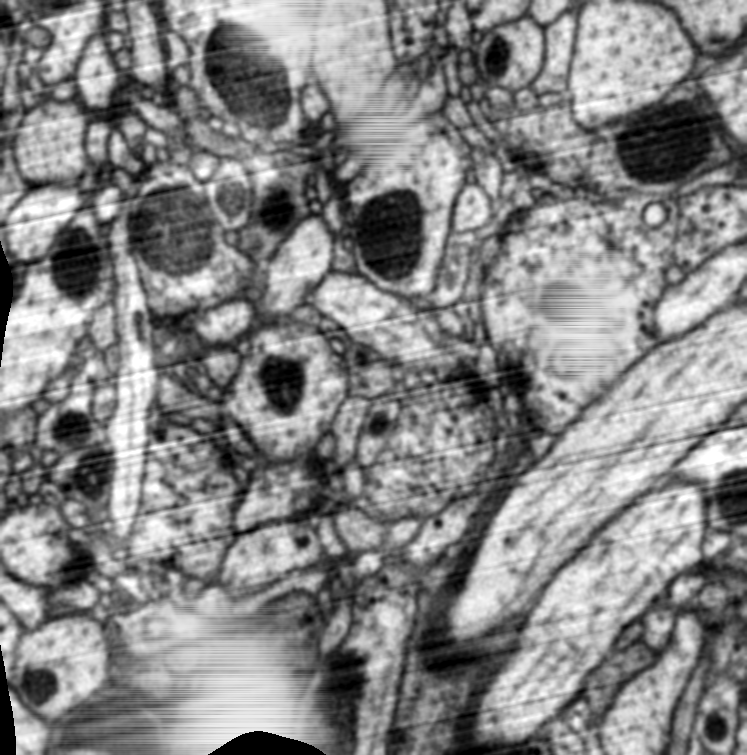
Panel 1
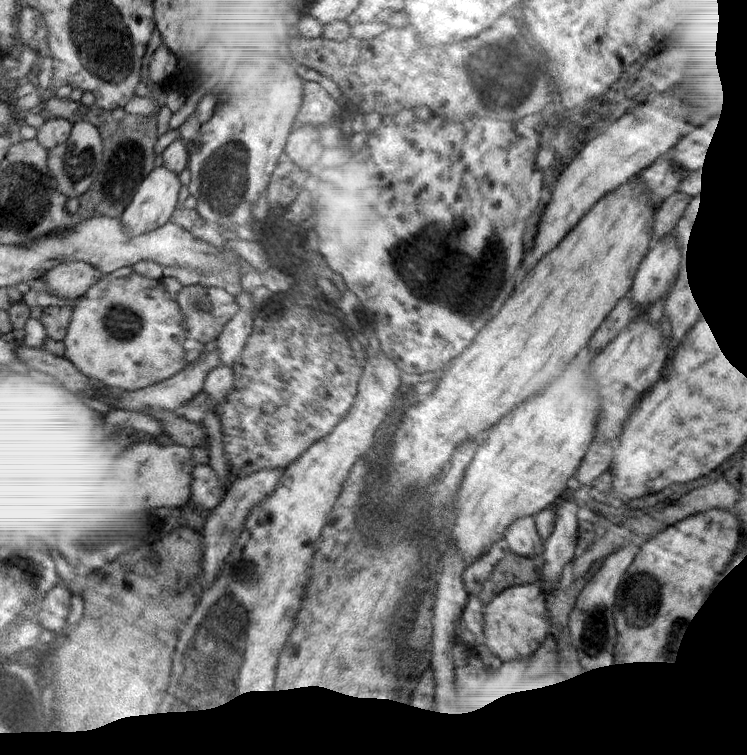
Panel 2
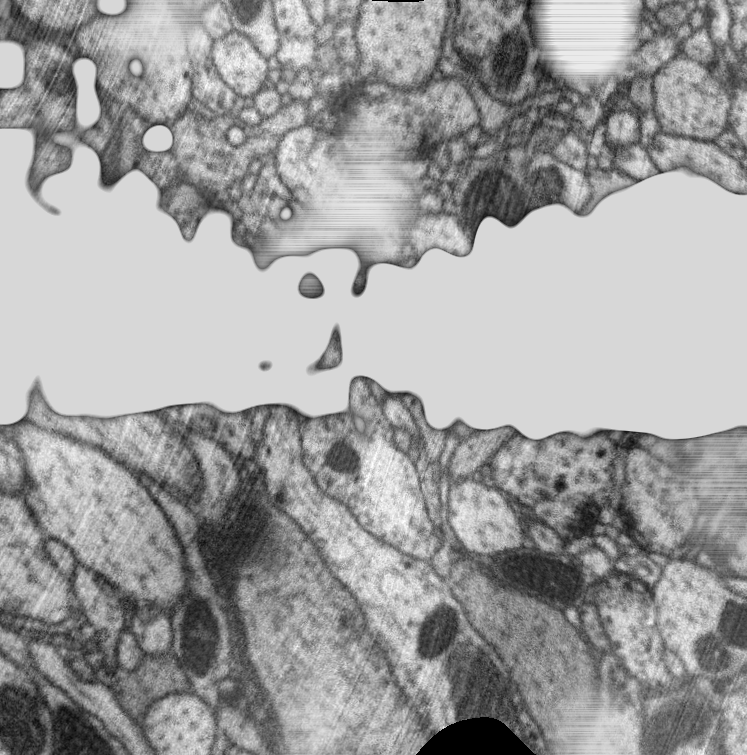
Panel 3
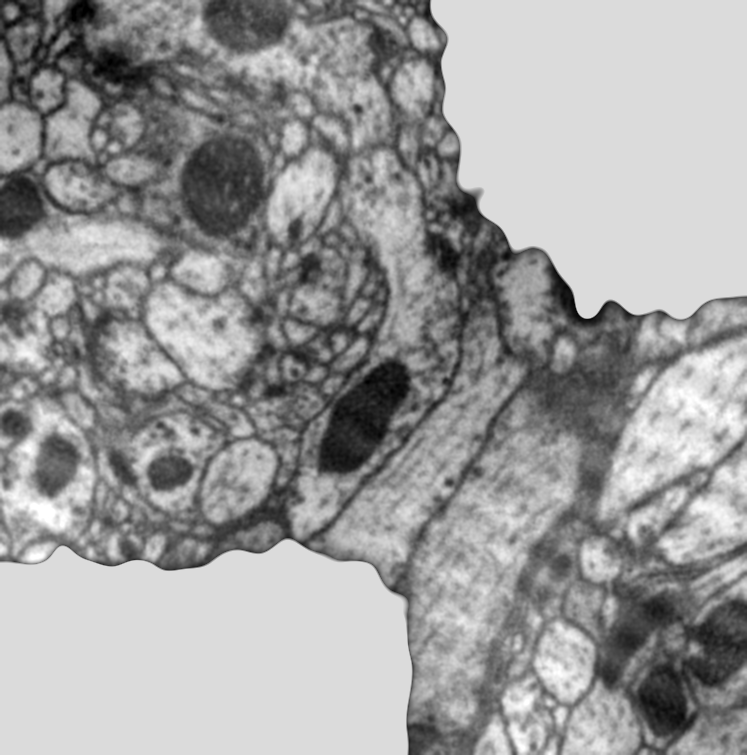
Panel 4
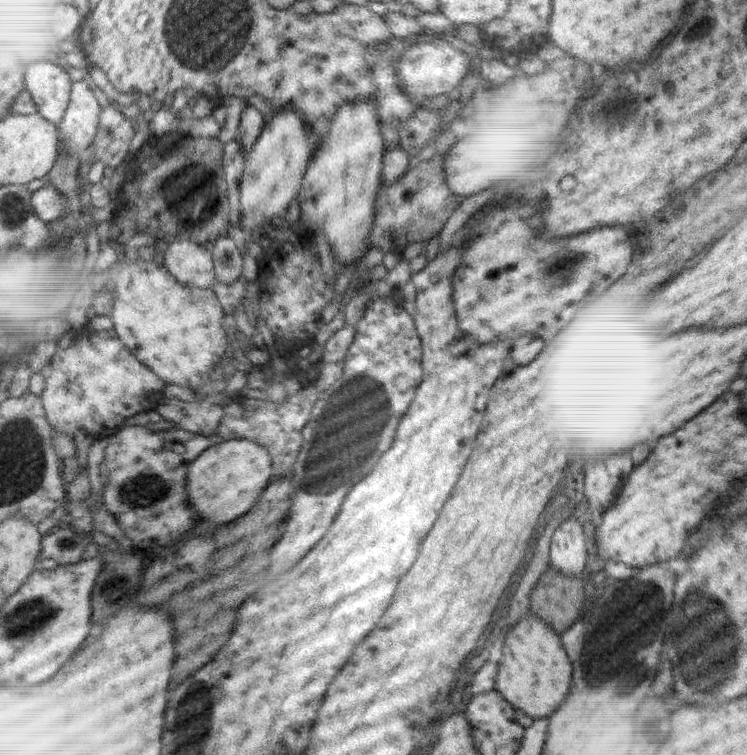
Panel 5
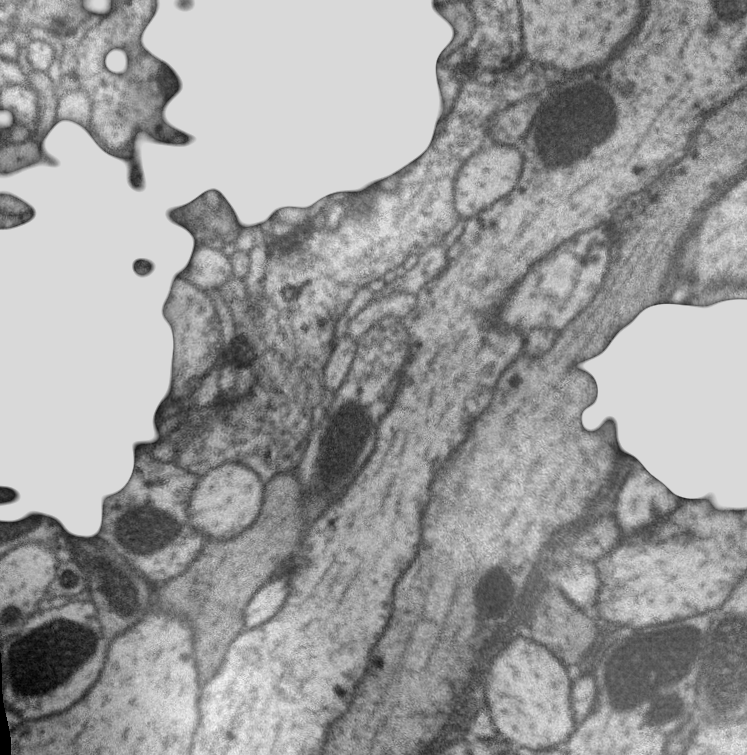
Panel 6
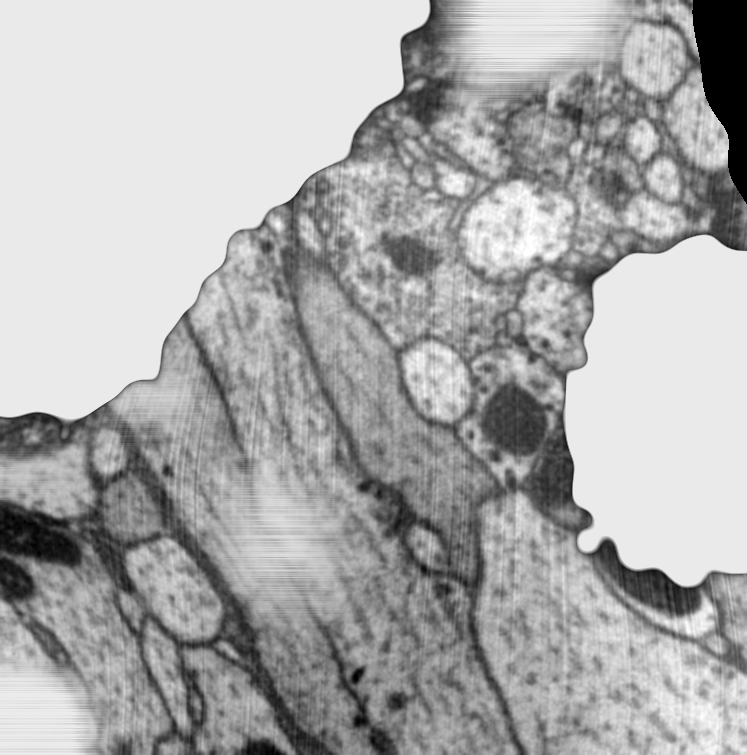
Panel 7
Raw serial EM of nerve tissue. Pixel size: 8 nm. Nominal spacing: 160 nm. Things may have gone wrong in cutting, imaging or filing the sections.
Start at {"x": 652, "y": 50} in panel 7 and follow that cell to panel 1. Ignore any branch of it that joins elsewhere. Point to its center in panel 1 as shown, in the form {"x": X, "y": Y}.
{"x": 32, "y": 228}

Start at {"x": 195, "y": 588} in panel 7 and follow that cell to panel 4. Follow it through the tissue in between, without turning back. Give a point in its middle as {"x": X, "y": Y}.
{"x": 566, "y": 659}

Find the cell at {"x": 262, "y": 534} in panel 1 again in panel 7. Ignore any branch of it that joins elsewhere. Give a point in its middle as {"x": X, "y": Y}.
{"x": 436, "y": 379}

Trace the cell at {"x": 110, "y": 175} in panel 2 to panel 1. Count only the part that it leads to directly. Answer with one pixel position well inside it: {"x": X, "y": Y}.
{"x": 278, "y": 180}

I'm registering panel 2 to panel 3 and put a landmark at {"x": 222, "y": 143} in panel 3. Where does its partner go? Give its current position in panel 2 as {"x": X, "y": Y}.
{"x": 364, "y": 55}

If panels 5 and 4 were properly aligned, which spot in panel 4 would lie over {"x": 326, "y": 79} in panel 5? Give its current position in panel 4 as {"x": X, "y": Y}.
{"x": 363, "y": 83}

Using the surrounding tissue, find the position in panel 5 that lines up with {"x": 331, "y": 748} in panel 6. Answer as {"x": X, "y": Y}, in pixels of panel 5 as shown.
{"x": 331, "y": 717}

